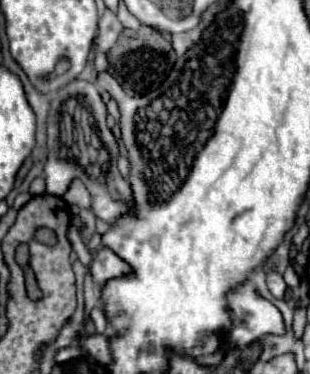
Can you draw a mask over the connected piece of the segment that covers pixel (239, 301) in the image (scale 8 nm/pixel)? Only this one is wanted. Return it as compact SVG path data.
M244 282L240 288L234 288L228 296L234 316L240 320L240 326L230 332L230 346L248 346L264 334L284 332L282 314L274 304L256 294L256 288L250 282Z

